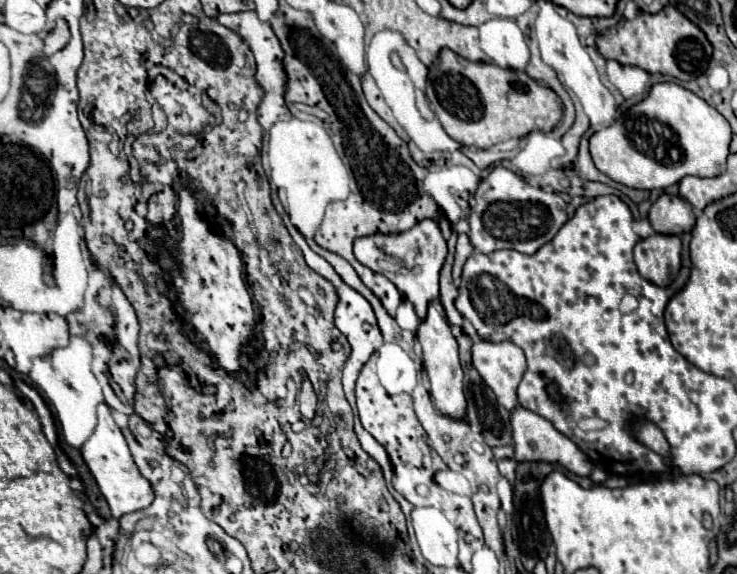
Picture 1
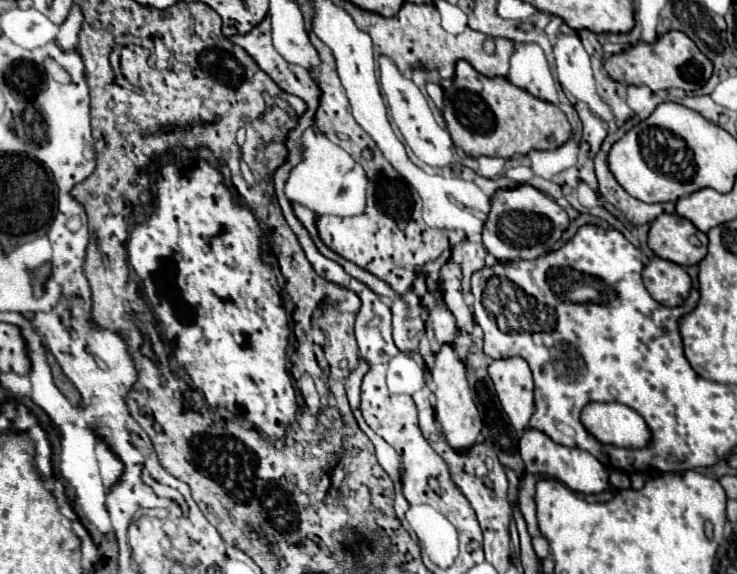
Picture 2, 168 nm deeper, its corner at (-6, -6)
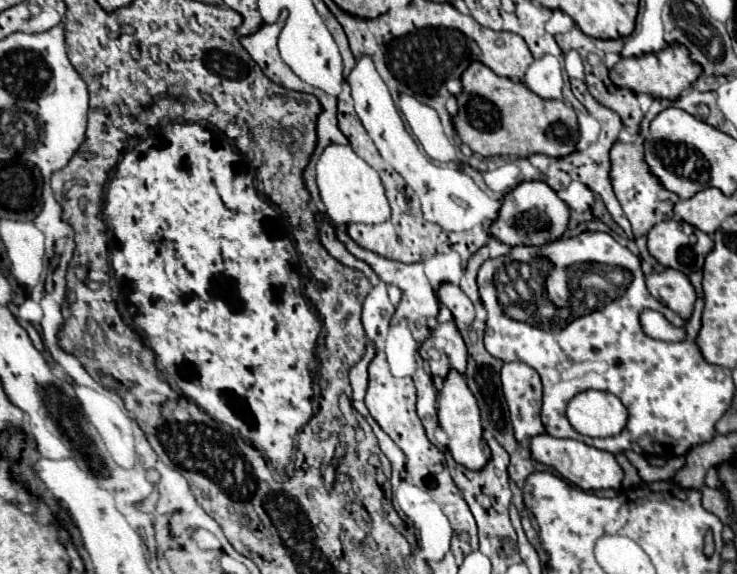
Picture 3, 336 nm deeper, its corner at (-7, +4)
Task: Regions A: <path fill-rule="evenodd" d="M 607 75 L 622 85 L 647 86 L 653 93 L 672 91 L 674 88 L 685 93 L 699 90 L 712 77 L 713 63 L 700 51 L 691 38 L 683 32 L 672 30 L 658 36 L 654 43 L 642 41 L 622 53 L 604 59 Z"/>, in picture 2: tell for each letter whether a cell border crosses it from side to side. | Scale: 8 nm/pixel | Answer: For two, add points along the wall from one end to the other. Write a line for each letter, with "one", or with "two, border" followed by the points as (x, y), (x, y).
A: one

